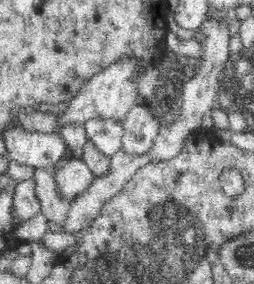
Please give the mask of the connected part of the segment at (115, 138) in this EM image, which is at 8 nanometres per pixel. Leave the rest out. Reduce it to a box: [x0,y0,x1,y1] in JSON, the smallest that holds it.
[82,117,124,156]

